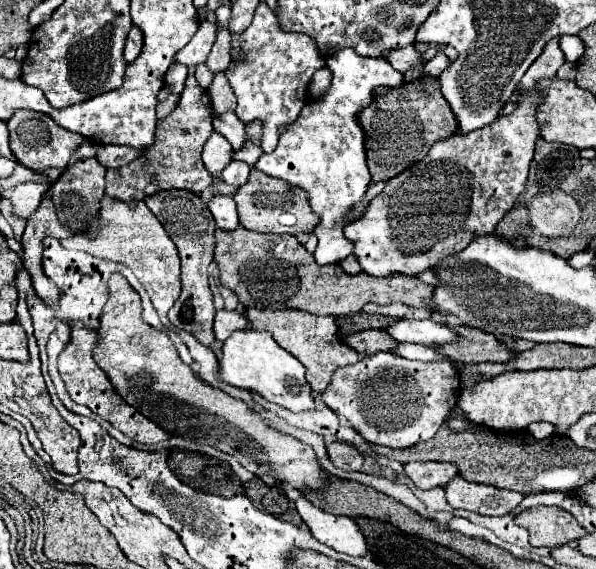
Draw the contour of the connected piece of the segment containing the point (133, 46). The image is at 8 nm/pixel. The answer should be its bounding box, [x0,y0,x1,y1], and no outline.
[124,26,144,64]

